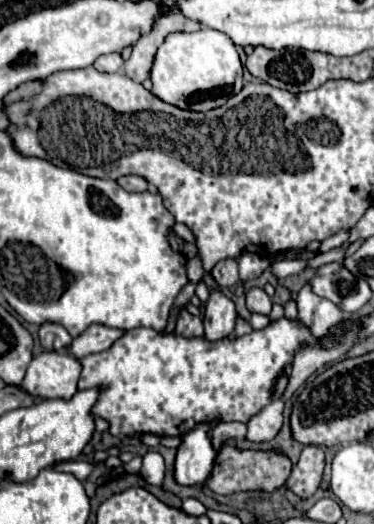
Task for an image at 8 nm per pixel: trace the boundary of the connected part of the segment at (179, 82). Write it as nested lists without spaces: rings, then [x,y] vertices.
[[[215,29],[173,33],[159,47],[151,69],[153,93],[169,105],[189,111],[211,111],[243,89],[243,65],[233,41]]]

